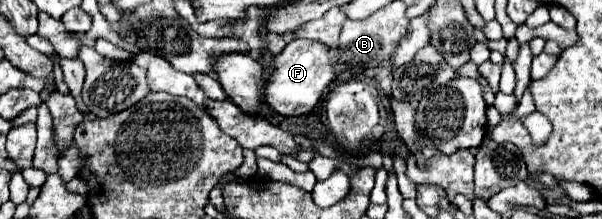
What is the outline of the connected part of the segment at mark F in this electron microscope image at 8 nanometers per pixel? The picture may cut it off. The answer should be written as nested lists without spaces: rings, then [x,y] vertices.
[[[293,40],[285,46],[285,50],[275,56],[273,74],[265,86],[265,102],[283,116],[301,116],[315,108],[321,94],[327,90],[331,82],[337,78],[337,70],[329,60],[329,48],[323,42],[315,40]]]

